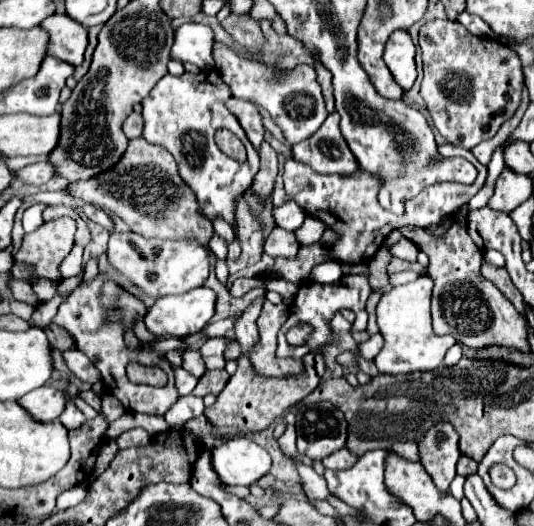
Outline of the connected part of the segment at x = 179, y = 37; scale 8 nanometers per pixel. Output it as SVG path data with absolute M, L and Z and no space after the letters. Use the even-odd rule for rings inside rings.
M196 22L182 24L176 30L172 58L180 62L192 62L200 70L208 70L214 68L212 46L214 46L214 32L208 24L196 24Z

